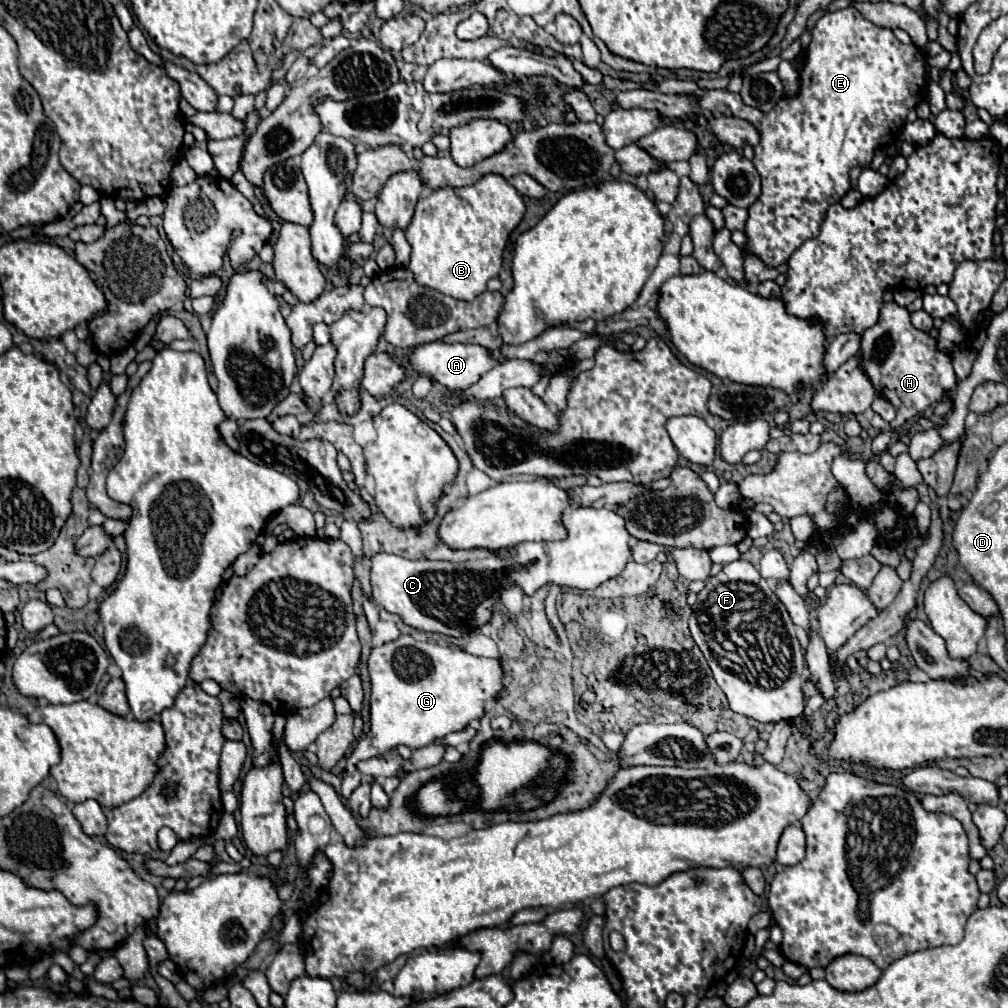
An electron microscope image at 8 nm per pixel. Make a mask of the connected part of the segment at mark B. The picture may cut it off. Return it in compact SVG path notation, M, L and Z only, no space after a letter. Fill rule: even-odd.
M487 174L469 188L435 190L419 198L415 216L405 230L411 244L409 270L421 286L439 290L455 300L471 302L501 272L505 244L523 216L523 198L499 174Z

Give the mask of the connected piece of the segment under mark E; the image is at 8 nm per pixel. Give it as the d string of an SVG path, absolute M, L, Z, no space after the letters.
M853 6L821 16L811 34L813 38L799 74L799 92L795 96L783 96L771 112L755 112L755 108L747 108L747 104L743 104L739 94L731 94L727 90L705 90L703 98L699 98L701 110L713 112L715 108L725 116L739 116L759 128L761 140L755 146L753 164L761 174L761 196L749 208L745 222L747 242L743 252L761 258L767 268L787 264L789 256L805 240L819 236L827 208L841 202L841 198L851 190L849 172L855 166L869 166L875 150L897 138L905 126L909 110L915 108L927 92L927 58L923 50L915 44L901 44L893 36L891 28L873 24Z

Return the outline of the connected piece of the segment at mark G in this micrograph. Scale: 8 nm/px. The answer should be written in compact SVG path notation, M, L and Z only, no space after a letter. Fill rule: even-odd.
M399 636L371 650L371 726L369 732L357 740L343 776L341 794L349 798L361 784L361 772L355 768L359 760L381 756L405 744L409 748L423 748L435 738L465 728L471 720L483 716L485 702L499 696L503 690L503 670L497 660L479 658L465 650L449 650L433 642L419 642L411 636Z

